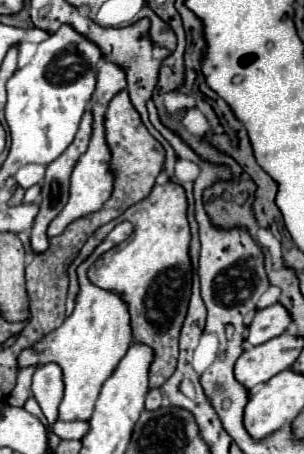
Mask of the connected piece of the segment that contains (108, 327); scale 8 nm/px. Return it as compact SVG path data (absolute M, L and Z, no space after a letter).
M120 222L106 238L96 246L96 250L76 268L78 274L78 294L74 312L64 320L64 324L42 340L34 342L32 346L24 348L18 356L18 368L26 366L44 366L48 362L56 362L62 368L62 382L64 382L64 398L58 406L58 420L88 420L94 410L94 402L100 394L102 384L112 376L118 362L124 358L126 350L130 348L130 314L126 312L126 304L118 300L118 296L110 296L110 292L102 292L102 288L94 288L90 280L86 280L86 268L98 260L98 256L110 250L114 244L126 240L132 232L130 222Z

